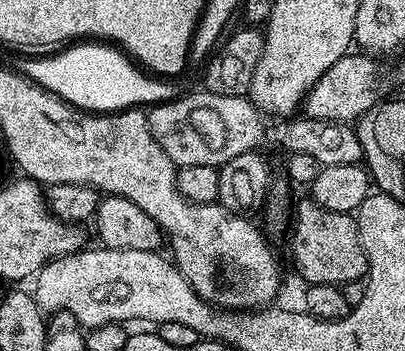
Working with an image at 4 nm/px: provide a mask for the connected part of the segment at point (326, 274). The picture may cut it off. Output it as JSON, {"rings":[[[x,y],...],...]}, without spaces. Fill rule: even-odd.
{"rings":[[[313,199],[297,202],[292,213],[292,224],[288,230],[290,237],[290,257],[294,260],[294,269],[306,280],[307,286],[337,285],[339,287],[350,281],[361,281],[366,276],[368,262],[366,252],[360,243],[357,220],[349,213],[328,211],[328,207],[320,207]]]}

